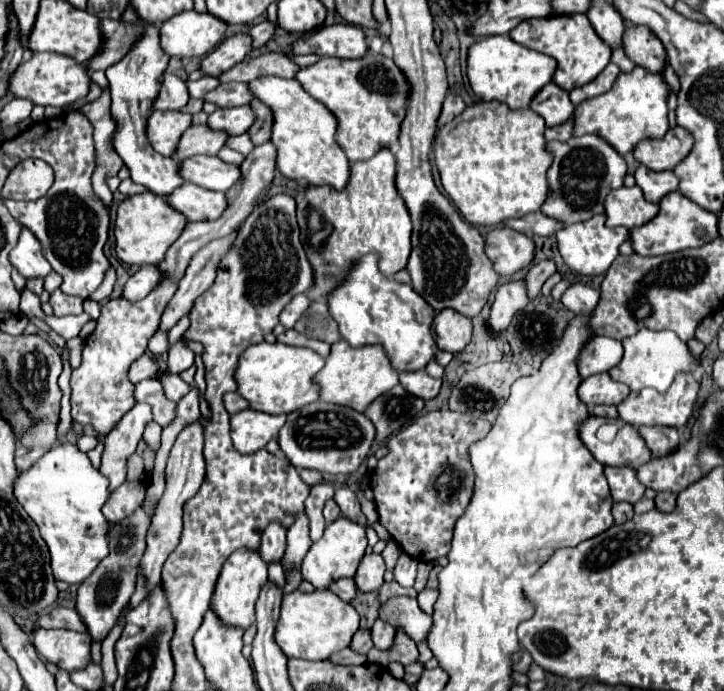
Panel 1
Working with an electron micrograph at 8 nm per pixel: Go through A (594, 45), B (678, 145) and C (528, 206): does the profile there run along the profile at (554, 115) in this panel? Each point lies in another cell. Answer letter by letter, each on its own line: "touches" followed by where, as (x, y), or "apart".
A: touches (559, 86)
B: apart
C: touches (539, 115)

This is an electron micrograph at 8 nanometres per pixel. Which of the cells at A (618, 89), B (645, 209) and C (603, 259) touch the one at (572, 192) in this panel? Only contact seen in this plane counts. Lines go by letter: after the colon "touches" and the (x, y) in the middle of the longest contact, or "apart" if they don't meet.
A: touches (602, 138)
B: touches (606, 195)
C: touches (585, 219)

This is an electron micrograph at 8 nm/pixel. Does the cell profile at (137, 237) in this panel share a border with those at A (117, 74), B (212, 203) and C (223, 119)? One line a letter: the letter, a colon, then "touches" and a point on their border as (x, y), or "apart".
A: touches (156, 193)
B: touches (174, 209)
C: apart

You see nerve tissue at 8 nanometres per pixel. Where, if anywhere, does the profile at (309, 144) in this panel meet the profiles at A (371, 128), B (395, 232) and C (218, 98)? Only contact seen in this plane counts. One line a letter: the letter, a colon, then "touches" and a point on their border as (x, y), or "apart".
A: touches (329, 111)
B: touches (331, 186)
C: touches (251, 90)

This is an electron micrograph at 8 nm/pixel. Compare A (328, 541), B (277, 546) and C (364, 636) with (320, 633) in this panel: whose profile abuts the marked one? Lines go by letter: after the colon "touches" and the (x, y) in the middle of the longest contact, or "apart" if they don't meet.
A: touches (322, 589)
B: apart
C: touches (352, 637)

